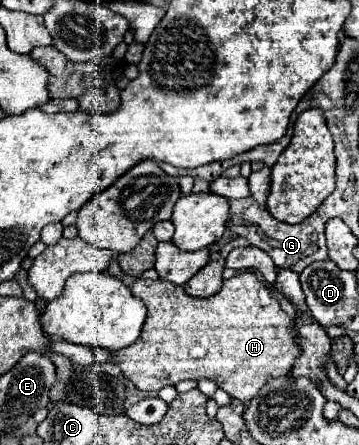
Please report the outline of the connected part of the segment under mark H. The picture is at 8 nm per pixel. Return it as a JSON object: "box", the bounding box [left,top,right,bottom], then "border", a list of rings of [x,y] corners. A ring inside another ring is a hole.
{"box":[113,271,301,401],"border":[[[241,271],[231,279],[225,279],[219,293],[209,299],[197,299],[185,293],[183,287],[169,281],[135,279],[131,285],[135,297],[147,307],[147,321],[139,341],[131,347],[115,351],[113,361],[121,367],[123,375],[129,377],[141,391],[159,391],[167,385],[177,385],[185,379],[213,379],[223,391],[239,401],[251,401],[269,383],[269,379],[285,377],[291,373],[295,359],[301,355],[297,345],[297,329],[293,319],[281,309],[273,291],[253,271]]]}

